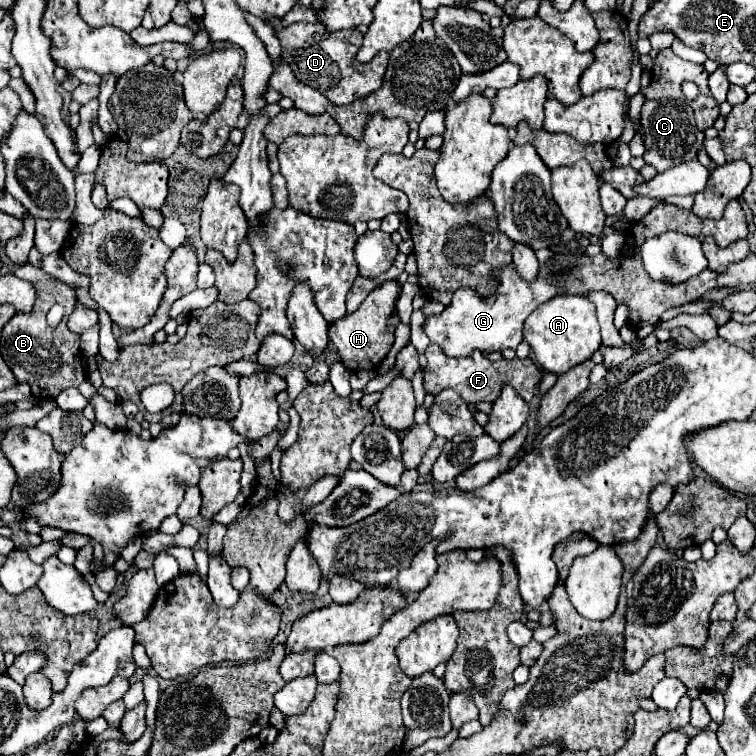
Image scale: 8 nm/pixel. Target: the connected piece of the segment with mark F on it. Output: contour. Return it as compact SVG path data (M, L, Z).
M430 344L426 350L428 366L424 368L424 390L432 396L438 396L444 388L454 388L460 392L462 400L466 404L478 404L478 402L494 402L500 396L500 390L510 384L518 390L518 394L530 402L536 384L542 380L540 368L532 362L532 358L512 358L512 360L488 360L482 352L472 352L472 356L466 358L448 358L442 354L442 350L436 344Z

